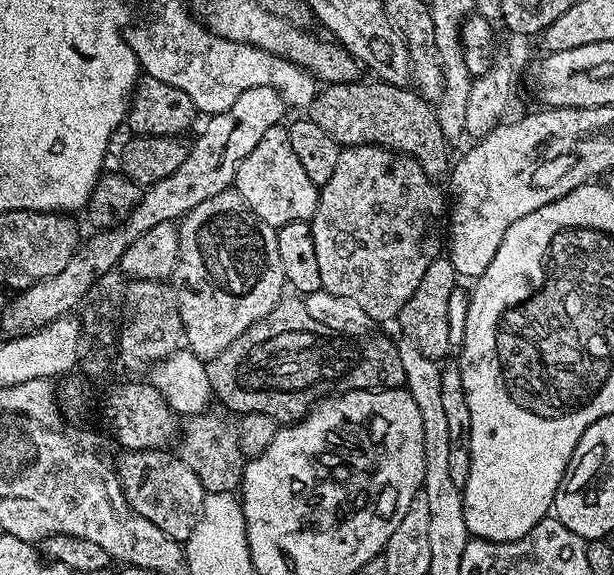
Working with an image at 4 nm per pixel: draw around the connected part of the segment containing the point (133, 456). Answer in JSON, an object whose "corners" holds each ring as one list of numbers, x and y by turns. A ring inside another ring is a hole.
{"corners":[[164,449,154,451,124,451,121,459,114,463,114,472,119,480,122,499,136,514,140,514,151,524,166,533,167,537,177,541,187,541,204,504,206,494,202,481,194,477,194,469,190,469,175,454,167,455]]}

